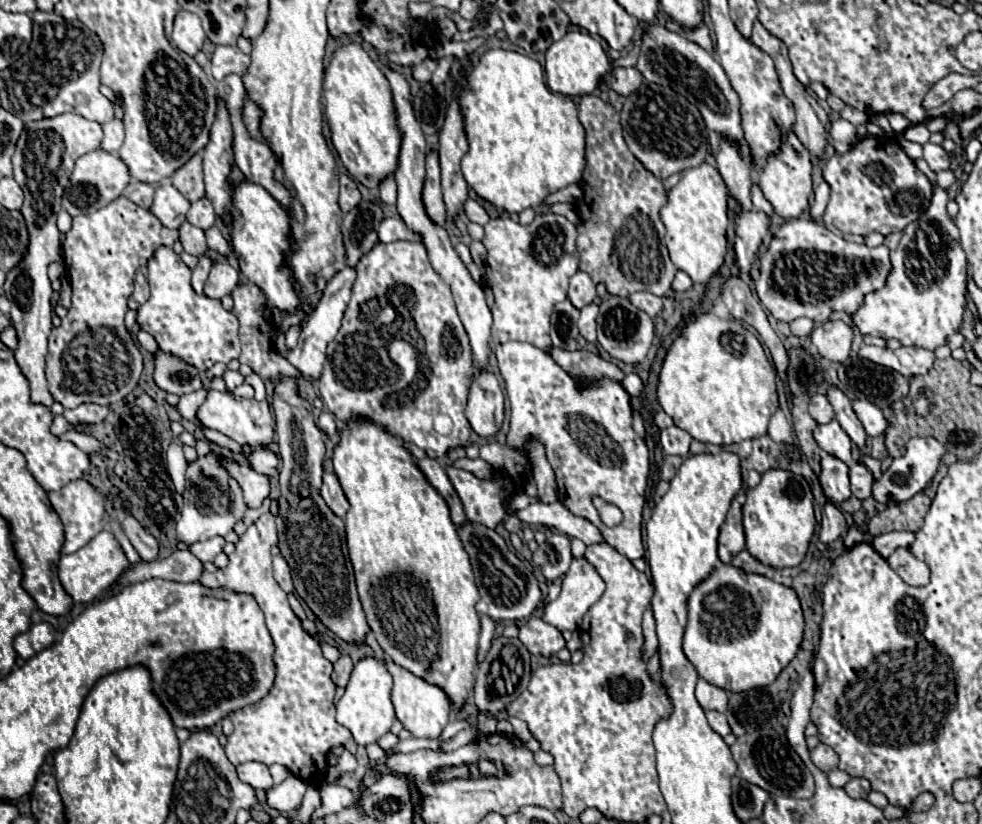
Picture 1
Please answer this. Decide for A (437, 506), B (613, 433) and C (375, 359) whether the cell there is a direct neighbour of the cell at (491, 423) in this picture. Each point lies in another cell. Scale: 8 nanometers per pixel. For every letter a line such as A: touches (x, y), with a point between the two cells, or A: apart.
A: apart
B: touches (504, 392)
C: touches (467, 401)

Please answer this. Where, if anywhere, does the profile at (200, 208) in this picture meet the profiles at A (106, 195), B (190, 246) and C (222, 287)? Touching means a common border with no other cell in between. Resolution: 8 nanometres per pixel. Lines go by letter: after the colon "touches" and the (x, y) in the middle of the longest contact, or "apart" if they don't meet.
A: apart
B: touches (195, 225)
C: apart

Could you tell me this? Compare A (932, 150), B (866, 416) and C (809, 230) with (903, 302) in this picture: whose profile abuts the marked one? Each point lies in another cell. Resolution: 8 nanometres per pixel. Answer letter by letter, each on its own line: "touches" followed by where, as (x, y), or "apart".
A: touches (928, 165)
B: apart
C: touches (885, 281)

